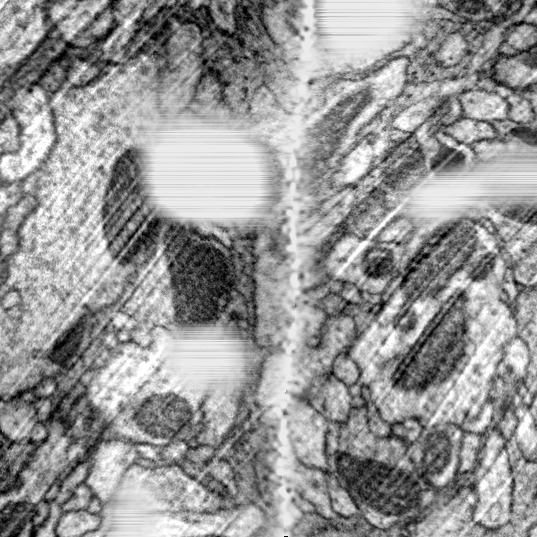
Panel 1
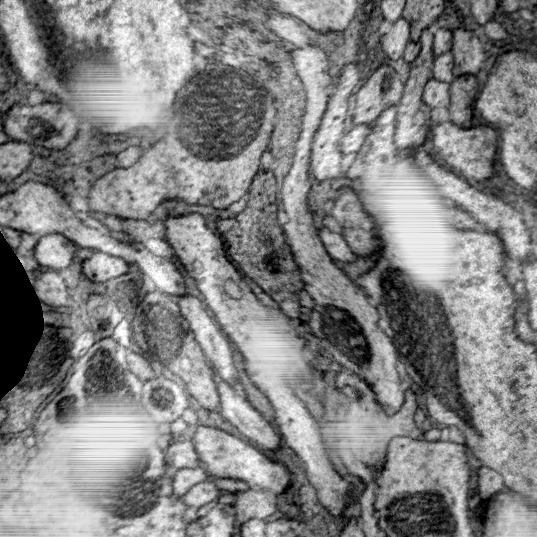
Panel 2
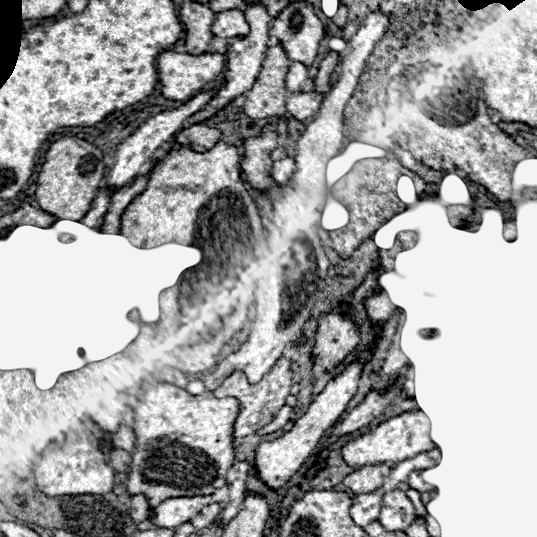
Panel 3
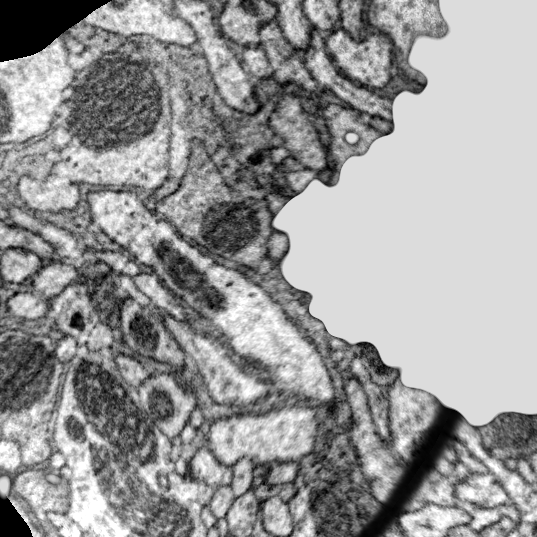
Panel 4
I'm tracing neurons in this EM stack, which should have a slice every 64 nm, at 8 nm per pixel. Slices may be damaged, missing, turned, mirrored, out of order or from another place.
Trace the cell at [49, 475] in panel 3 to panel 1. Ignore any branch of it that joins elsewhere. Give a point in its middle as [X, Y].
[16, 420]

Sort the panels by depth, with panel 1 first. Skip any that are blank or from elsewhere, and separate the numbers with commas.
1, 4, 2, 3

